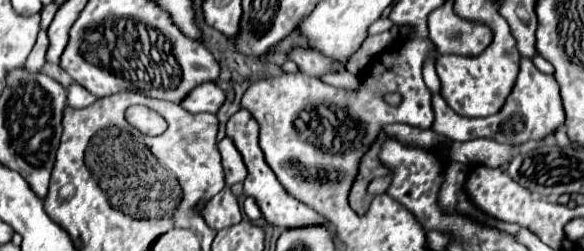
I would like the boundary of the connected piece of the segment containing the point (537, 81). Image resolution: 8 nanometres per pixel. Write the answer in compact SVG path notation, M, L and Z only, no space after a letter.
M530 59L520 61L520 73L518 73L514 89L506 105L492 117L484 117L484 119L460 117L452 113L452 109L448 109L448 103L440 95L432 97L432 107L436 115L432 131L448 137L450 141L470 141L470 139L484 137L484 139L492 139L492 141L516 147L516 145L524 145L530 141L542 143L544 139L548 139L548 135L556 133L560 125L564 125L564 109L562 109L556 79L552 75L540 73Z

